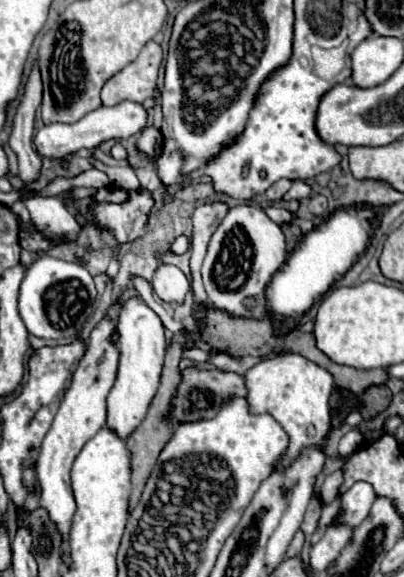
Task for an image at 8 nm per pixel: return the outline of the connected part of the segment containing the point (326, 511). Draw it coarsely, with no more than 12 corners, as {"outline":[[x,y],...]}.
{"outline":[[339,497],[323,507],[319,527],[311,537],[313,543],[323,537],[339,511]]}

